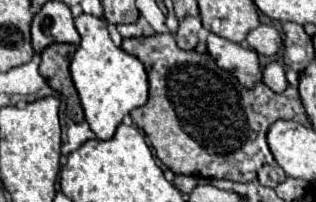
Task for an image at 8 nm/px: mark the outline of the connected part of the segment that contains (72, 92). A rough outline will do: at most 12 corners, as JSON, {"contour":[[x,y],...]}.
{"contour":[[73,44],[41,52],[39,72],[67,102],[67,114],[85,122],[69,64]]}

